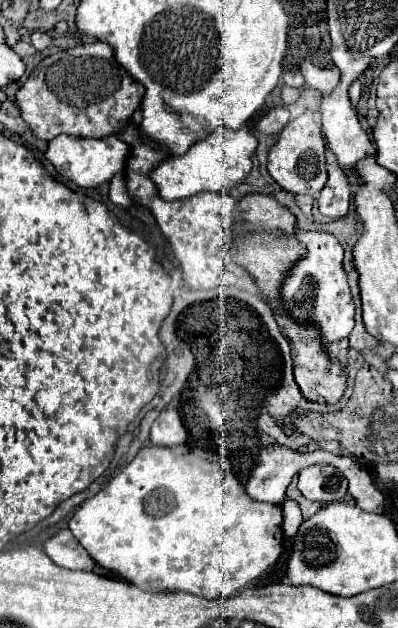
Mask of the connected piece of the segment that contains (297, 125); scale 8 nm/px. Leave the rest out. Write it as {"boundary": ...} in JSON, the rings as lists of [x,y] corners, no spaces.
{"boundary":[[[312,111],[288,121],[288,125],[280,131],[280,139],[268,151],[268,173],[270,177],[292,195],[318,195],[326,185],[326,163],[324,163],[324,139],[320,133],[320,125]]]}

